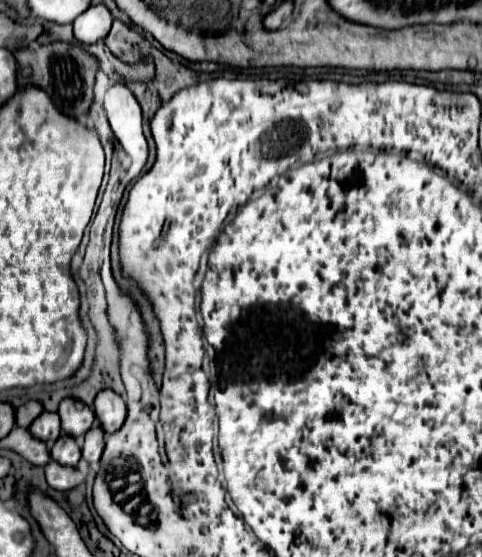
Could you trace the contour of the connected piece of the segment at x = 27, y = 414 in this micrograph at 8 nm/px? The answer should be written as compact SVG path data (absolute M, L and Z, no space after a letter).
M35 399L27 401L25 405L21 405L21 407L17 409L17 425L19 425L19 427L29 427L29 425L33 423L33 419L35 419L41 411L43 411L41 401L35 401Z

